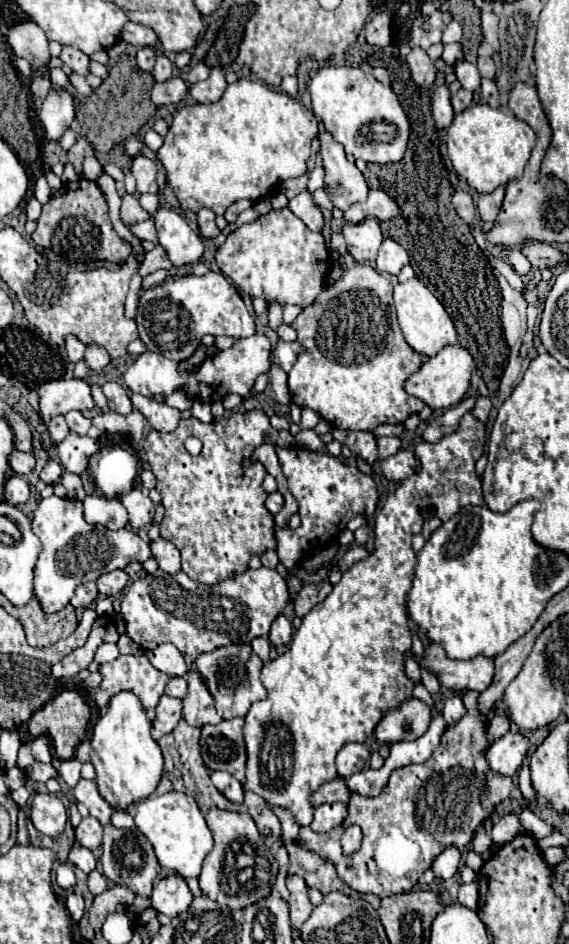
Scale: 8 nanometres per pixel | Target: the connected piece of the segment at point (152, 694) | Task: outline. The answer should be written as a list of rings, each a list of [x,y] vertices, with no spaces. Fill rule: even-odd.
[[[120,655],[118,659],[114,659],[114,661],[110,661],[110,663],[104,663],[104,665],[100,667],[100,673],[104,675],[104,679],[102,679],[100,687],[96,689],[94,701],[98,703],[98,707],[100,707],[102,713],[104,713],[104,709],[108,707],[108,701],[110,701],[116,693],[120,693],[120,691],[130,691],[130,693],[134,693],[134,695],[140,699],[144,711],[152,711],[152,709],[158,705],[158,701],[160,701],[160,697],[162,697],[162,693],[164,693],[164,687],[166,687],[168,679],[170,679],[166,673],[160,673],[160,671],[148,661],[146,655],[136,655],[136,657],[134,657],[134,655]]]

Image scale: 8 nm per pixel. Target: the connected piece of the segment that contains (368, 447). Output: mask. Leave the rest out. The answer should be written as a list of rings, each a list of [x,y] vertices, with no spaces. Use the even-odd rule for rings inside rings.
[[[332,428],[332,435],[335,440],[346,445],[356,457],[364,459],[366,463],[374,463],[378,459],[376,449],[376,437],[372,431],[355,431]]]

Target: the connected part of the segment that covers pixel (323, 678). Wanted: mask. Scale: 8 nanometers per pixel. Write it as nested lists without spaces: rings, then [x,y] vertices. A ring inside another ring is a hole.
[[[466,413],[462,419],[460,419],[460,429],[446,435],[442,441],[438,443],[426,443],[422,437],[416,437],[414,439],[414,453],[420,461],[420,469],[416,475],[408,477],[404,483],[400,483],[400,487],[388,495],[384,507],[380,509],[380,515],[378,515],[378,529],[374,527],[374,551],[370,553],[368,559],[364,561],[358,561],[354,563],[346,573],[342,573],[342,579],[340,583],[334,587],[334,591],[320,603],[320,605],[314,605],[312,611],[302,619],[302,625],[300,629],[294,633],[294,639],[290,643],[290,649],[288,653],[280,655],[278,659],[266,663],[262,667],[262,683],[268,691],[268,697],[264,701],[258,701],[258,703],[252,703],[250,711],[246,713],[246,723],[244,723],[244,741],[246,741],[246,783],[244,783],[244,791],[252,791],[256,795],[260,795],[268,805],[276,805],[276,807],[282,807],[282,809],[288,809],[294,817],[296,817],[296,823],[298,825],[310,825],[312,823],[312,817],[314,817],[314,805],[310,805],[310,797],[312,793],[324,785],[326,781],[332,781],[338,773],[336,773],[336,767],[334,767],[334,757],[336,753],[346,745],[346,743],[352,743],[352,741],[366,741],[372,733],[374,733],[374,727],[376,723],[382,719],[382,715],[394,707],[398,707],[404,699],[408,699],[412,695],[412,689],[414,689],[414,683],[406,677],[404,673],[404,653],[412,647],[412,633],[410,633],[410,627],[408,627],[408,615],[406,615],[406,593],[412,585],[412,577],[414,577],[414,567],[416,567],[416,553],[412,551],[412,535],[414,533],[420,533],[422,529],[422,511],[424,509],[432,509],[436,513],[436,517],[440,517],[442,521],[448,521],[452,515],[458,513],[460,507],[464,505],[482,505],[484,499],[482,499],[482,481],[480,477],[476,475],[474,471],[474,463],[476,459],[480,459],[482,451],[484,451],[484,435],[486,435],[486,427],[484,423],[480,423],[478,419],[474,419],[472,413]],[[276,725],[284,725],[288,729],[288,737],[290,739],[284,739],[284,735],[272,735],[272,727]],[[280,747],[282,749],[288,749],[288,757],[290,757],[290,765],[288,761],[284,761],[284,757],[280,757]]]

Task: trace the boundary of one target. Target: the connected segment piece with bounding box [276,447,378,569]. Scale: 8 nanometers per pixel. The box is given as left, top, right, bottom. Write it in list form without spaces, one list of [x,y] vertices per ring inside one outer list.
[[[276,447],[278,461],[288,479],[288,491],[298,501],[298,513],[302,517],[302,525],[298,529],[276,529],[278,539],[278,557],[280,563],[288,569],[294,569],[300,559],[306,557],[306,545],[309,545],[308,556],[312,554],[312,543],[316,541],[316,549],[322,547],[322,540],[332,539],[338,531],[346,527],[346,523],[356,517],[372,517],[378,503],[378,489],[370,475],[358,471],[358,467],[346,465],[336,457],[320,451],[298,449],[298,447]]]

